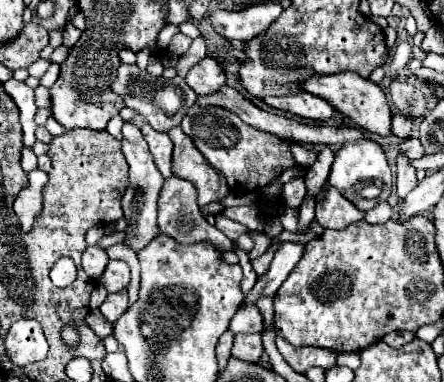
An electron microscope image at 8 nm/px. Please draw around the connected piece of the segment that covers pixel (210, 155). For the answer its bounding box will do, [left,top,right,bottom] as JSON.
[181,104,293,192]

